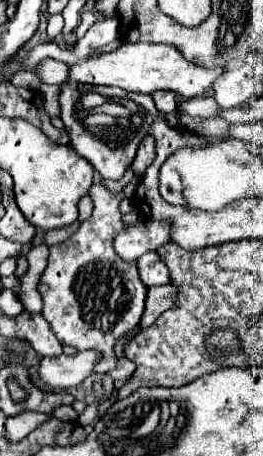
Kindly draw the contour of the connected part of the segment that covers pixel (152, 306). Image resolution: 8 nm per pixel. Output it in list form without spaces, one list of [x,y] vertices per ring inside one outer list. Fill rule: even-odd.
[[[173,284],[151,288],[147,292],[147,302],[145,302],[145,312],[143,312],[143,318],[141,318],[141,326],[143,328],[151,326],[159,318],[159,314],[173,308],[175,306],[175,294],[177,294],[177,288]]]

